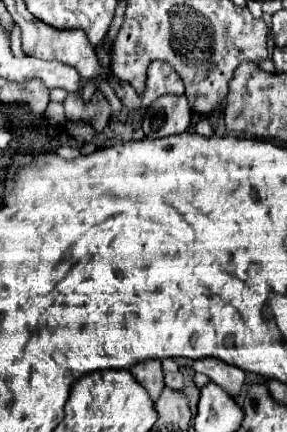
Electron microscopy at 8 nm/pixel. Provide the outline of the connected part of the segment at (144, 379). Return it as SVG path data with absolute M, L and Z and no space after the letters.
M158 359L138 363L130 369L130 373L148 391L152 401L156 401L160 397L160 393L164 389L164 373L162 373L162 365Z

